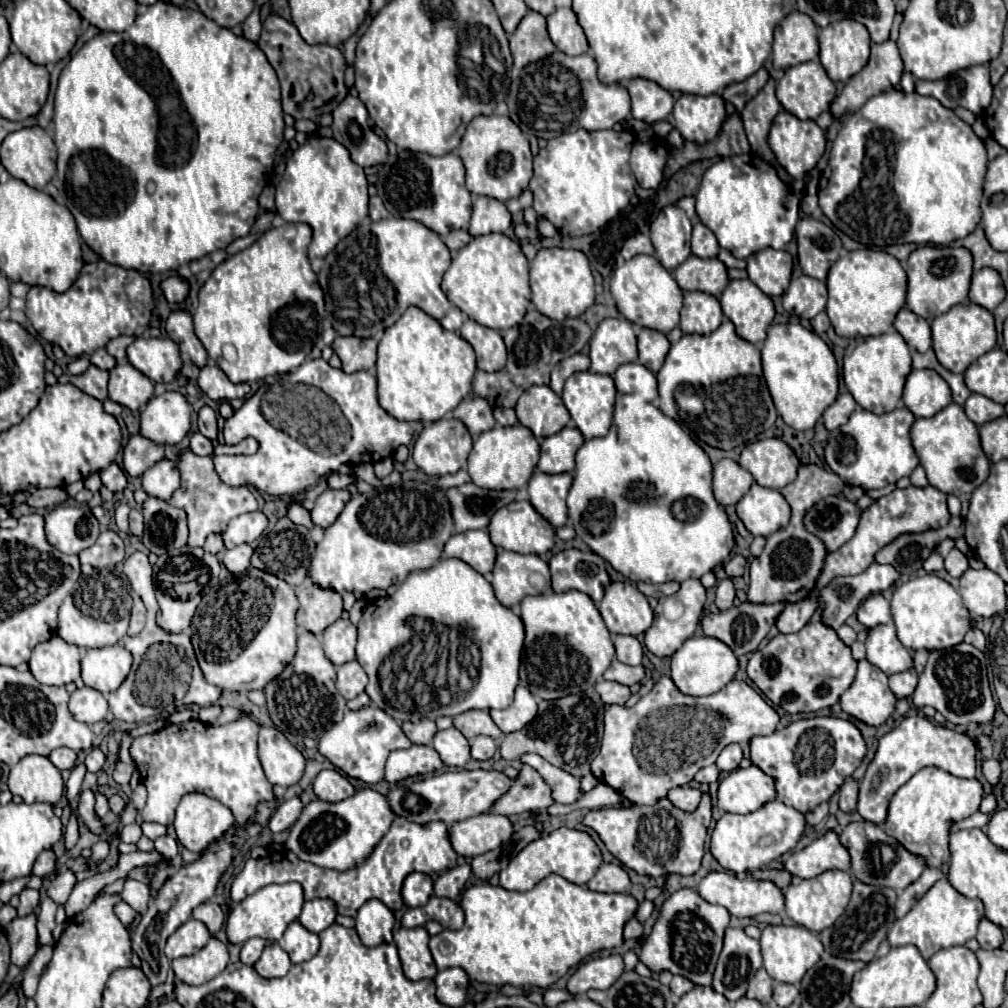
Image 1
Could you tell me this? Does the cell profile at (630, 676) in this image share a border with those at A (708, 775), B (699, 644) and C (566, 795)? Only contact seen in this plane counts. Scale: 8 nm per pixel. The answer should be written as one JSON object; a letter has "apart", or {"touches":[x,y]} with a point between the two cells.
{"A":"apart","B":"apart","C":"apart"}

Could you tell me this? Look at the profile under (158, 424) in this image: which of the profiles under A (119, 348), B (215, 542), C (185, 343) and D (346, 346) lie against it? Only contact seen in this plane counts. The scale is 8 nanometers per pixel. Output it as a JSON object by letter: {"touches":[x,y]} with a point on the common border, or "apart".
{"A":"apart","B":"apart","C":"apart","D":"apart"}

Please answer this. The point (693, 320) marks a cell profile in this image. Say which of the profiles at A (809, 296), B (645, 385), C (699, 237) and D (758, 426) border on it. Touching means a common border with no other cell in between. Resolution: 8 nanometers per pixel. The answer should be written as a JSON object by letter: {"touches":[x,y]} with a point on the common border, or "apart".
{"A":"apart","B":"apart","C":"apart","D":{"touches":[708,333]}}

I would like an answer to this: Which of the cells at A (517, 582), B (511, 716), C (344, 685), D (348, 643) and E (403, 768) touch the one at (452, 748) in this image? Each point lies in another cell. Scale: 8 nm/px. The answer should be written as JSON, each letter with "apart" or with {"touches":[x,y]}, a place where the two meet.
{"A":"apart","B":"apart","C":"apart","D":"apart","E":{"touches":[439,755]}}

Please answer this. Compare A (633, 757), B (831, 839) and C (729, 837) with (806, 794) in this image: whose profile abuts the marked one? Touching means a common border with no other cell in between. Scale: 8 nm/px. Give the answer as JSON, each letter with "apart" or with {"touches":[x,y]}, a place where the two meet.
{"A":{"touches":[764,735]},"B":"apart","C":{"touches":[790,805]}}

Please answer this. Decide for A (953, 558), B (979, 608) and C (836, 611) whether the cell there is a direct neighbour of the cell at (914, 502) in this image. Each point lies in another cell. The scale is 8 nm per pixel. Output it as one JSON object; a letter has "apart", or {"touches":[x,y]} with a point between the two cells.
{"A":"apart","B":"apart","C":{"touches":[844,575]}}

